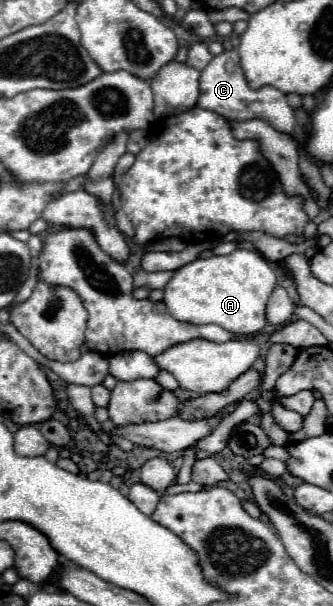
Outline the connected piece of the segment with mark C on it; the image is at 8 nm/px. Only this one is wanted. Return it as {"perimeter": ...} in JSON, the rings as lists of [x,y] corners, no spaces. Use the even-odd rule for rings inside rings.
{"perimeter":[[[228,50],[228,52],[222,52],[222,54],[212,58],[212,62],[202,70],[200,98],[198,98],[196,106],[212,110],[212,112],[216,112],[216,114],[220,114],[220,116],[224,116],[232,122],[260,118],[260,120],[266,120],[272,128],[292,134],[296,122],[294,122],[294,110],[288,106],[286,96],[272,86],[252,90],[246,84],[246,78],[244,78],[244,72],[242,72],[242,66],[240,66],[238,60],[240,58],[238,58],[236,50]]]}

